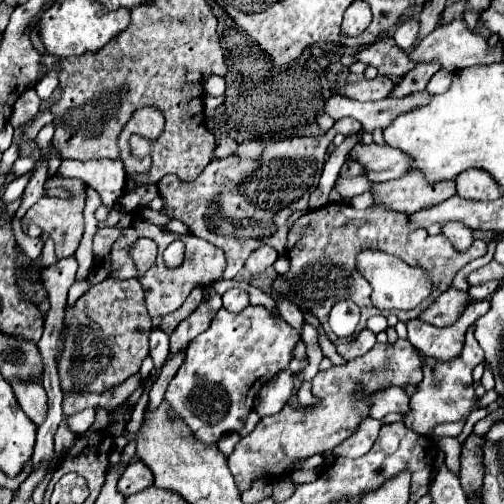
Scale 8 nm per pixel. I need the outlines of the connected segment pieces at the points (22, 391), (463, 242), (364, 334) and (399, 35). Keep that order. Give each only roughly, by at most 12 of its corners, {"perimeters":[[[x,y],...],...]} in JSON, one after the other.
{"perimeters":[[[13,381],[21,409],[41,425],[47,415],[47,395],[41,383]],[[445,223],[441,233],[459,251],[473,243],[463,223]],[[363,329],[337,353],[351,361],[375,345],[375,333]],[[413,19],[401,23],[393,35],[401,49],[419,37],[419,23]]]}

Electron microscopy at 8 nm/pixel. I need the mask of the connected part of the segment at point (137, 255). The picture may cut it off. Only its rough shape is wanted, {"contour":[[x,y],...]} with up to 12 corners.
{"contour":[[141,237],[131,245],[135,269],[145,273],[155,265],[157,245]]}

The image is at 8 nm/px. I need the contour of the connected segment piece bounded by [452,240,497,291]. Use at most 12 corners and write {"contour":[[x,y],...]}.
{"contour":[[497,241],[488,243],[487,253],[463,267],[455,276],[452,286],[461,291],[470,287],[468,274],[494,259]]}

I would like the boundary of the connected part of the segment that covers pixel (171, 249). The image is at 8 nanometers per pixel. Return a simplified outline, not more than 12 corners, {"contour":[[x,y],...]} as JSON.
{"contour":[[173,241],[165,251],[165,263],[171,267],[183,261],[183,243]]}

